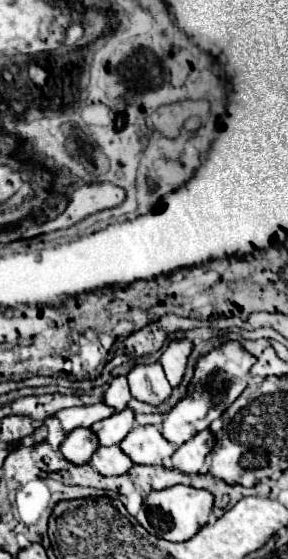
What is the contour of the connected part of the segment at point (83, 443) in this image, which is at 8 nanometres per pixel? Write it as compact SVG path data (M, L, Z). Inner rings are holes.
M74 429L74 433L68 433L60 445L60 455L74 465L86 465L96 449L98 441L94 441L94 433L90 433L90 429Z

